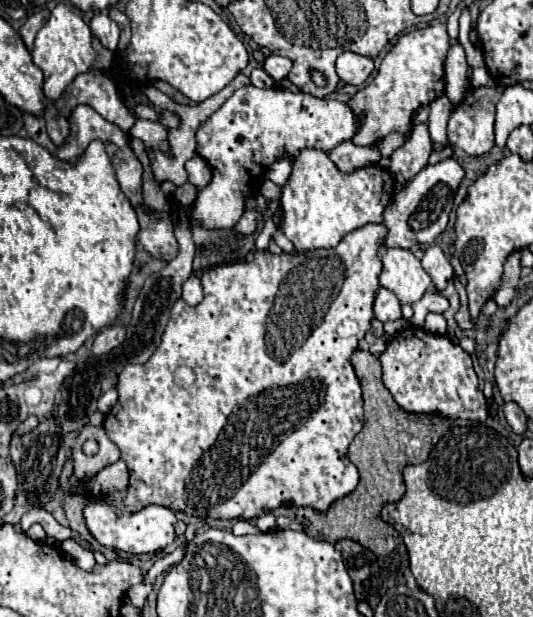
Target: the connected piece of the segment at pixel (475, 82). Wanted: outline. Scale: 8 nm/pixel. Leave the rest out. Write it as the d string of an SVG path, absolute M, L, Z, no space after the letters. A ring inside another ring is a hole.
M479 67L475 68L475 72L473 72L473 78L471 78L471 86L475 88L479 88L479 86L493 86L495 82L493 82L493 78L489 76L489 71L487 68L484 67Z

